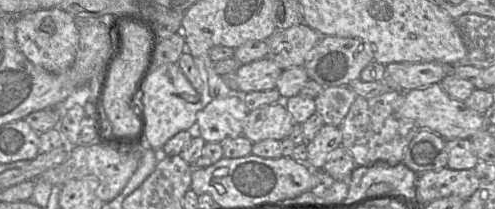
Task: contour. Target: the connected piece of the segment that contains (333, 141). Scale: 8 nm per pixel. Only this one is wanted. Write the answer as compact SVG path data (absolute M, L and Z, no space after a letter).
M324 124L311 141L307 141L306 164L313 170L323 170L330 153L342 144L342 133L337 126Z

